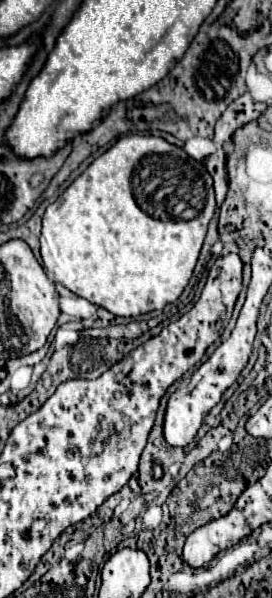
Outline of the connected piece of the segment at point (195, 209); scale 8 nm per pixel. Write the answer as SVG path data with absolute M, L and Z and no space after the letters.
M127 135L121 137L111 149L107 149L101 157L97 157L69 187L67 191L47 207L43 215L43 231L41 231L41 257L43 257L43 267L53 275L53 279L61 285L65 285L69 291L75 295L111 311L113 315L119 317L139 317L155 309L163 309L165 305L177 301L177 297L183 293L187 287L195 263L199 259L201 245L207 235L207 225L215 213L215 193L213 193L213 179L209 171L205 169L203 163L195 161L189 157L181 147L175 147L167 143L163 137L153 137L153 135Z

